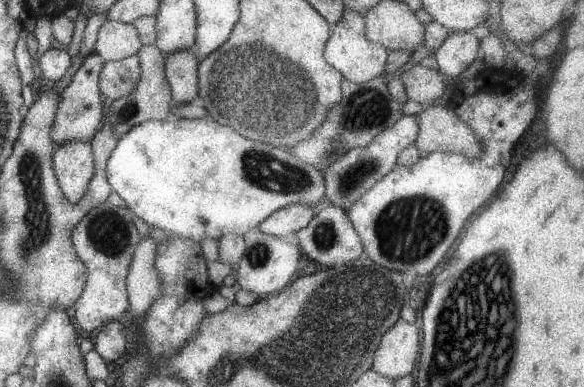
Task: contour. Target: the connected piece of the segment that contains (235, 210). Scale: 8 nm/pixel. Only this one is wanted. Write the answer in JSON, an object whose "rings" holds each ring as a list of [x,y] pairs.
{"rings":[[[168,117],[164,120],[146,120],[131,127],[123,136],[118,140],[118,143],[112,149],[107,162],[105,163],[105,174],[108,180],[108,185],[115,191],[125,203],[133,215],[138,219],[142,219],[144,223],[154,228],[154,231],[160,231],[162,234],[172,234],[174,236],[188,238],[200,243],[203,239],[220,239],[221,235],[231,234],[243,235],[245,231],[256,228],[257,225],[274,213],[277,209],[286,207],[292,204],[306,204],[317,206],[321,208],[324,205],[323,195],[325,192],[325,183],[323,174],[315,167],[296,159],[287,151],[282,151],[278,147],[270,147],[264,143],[256,143],[256,141],[248,141],[230,126],[222,125],[214,120],[205,120],[204,118],[174,118]]]}

